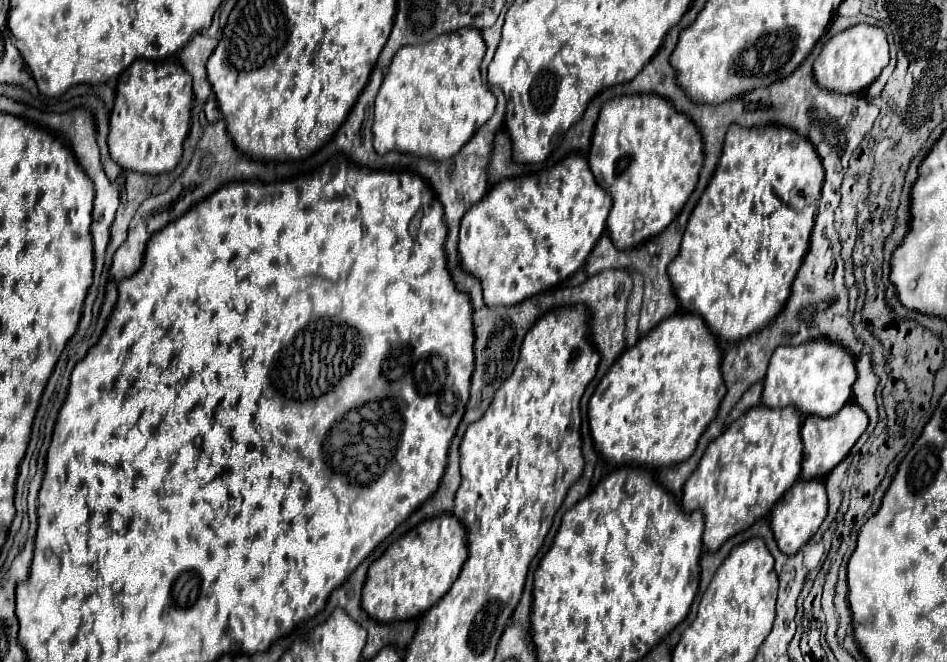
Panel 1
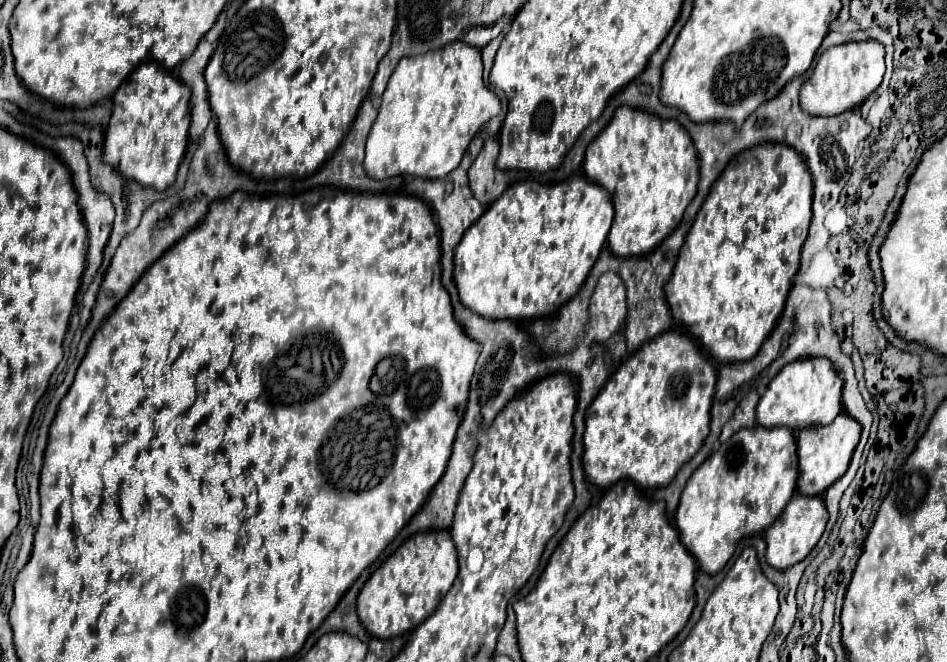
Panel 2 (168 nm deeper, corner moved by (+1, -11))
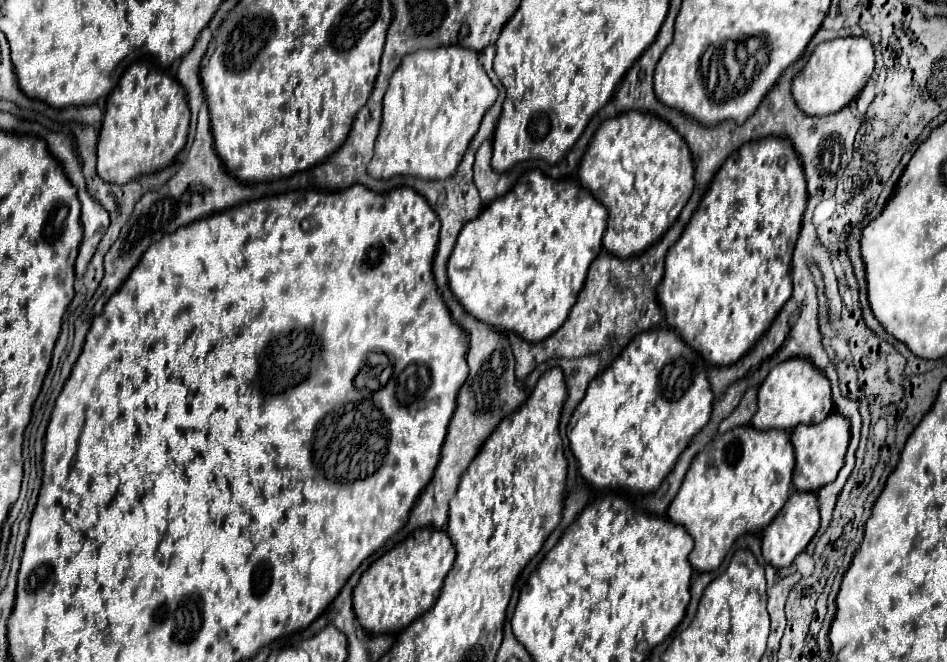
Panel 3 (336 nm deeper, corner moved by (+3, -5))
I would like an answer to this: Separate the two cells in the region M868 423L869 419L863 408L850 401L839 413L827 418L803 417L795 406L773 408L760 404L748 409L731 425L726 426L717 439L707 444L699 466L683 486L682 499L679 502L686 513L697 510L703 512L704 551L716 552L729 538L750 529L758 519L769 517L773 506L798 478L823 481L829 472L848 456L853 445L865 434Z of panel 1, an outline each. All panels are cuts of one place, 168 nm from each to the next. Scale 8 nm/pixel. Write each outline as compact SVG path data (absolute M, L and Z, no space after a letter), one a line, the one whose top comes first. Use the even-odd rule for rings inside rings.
M854 401L846 403L839 413L831 417L803 417L800 431L800 437L803 442L800 478L820 479L823 481L829 475L829 472L848 456L853 445L865 434L868 423L867 413Z
M760 404L748 409L731 425L726 426L717 439L707 444L699 466L683 486L682 499L679 502L686 513L697 510L703 512L704 551L716 552L729 538L750 529L758 519L769 517L779 498L797 482L803 458L803 442L800 437L802 422L803 416L795 406L773 408Z

